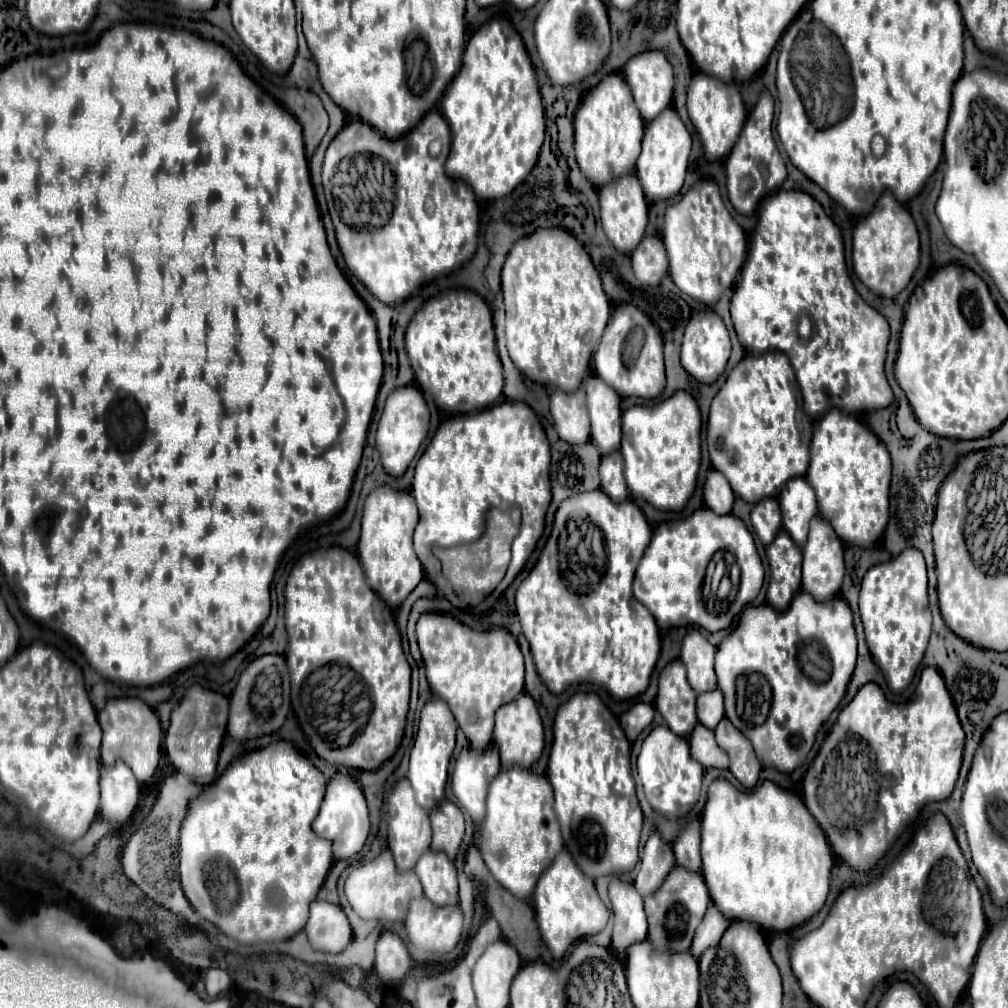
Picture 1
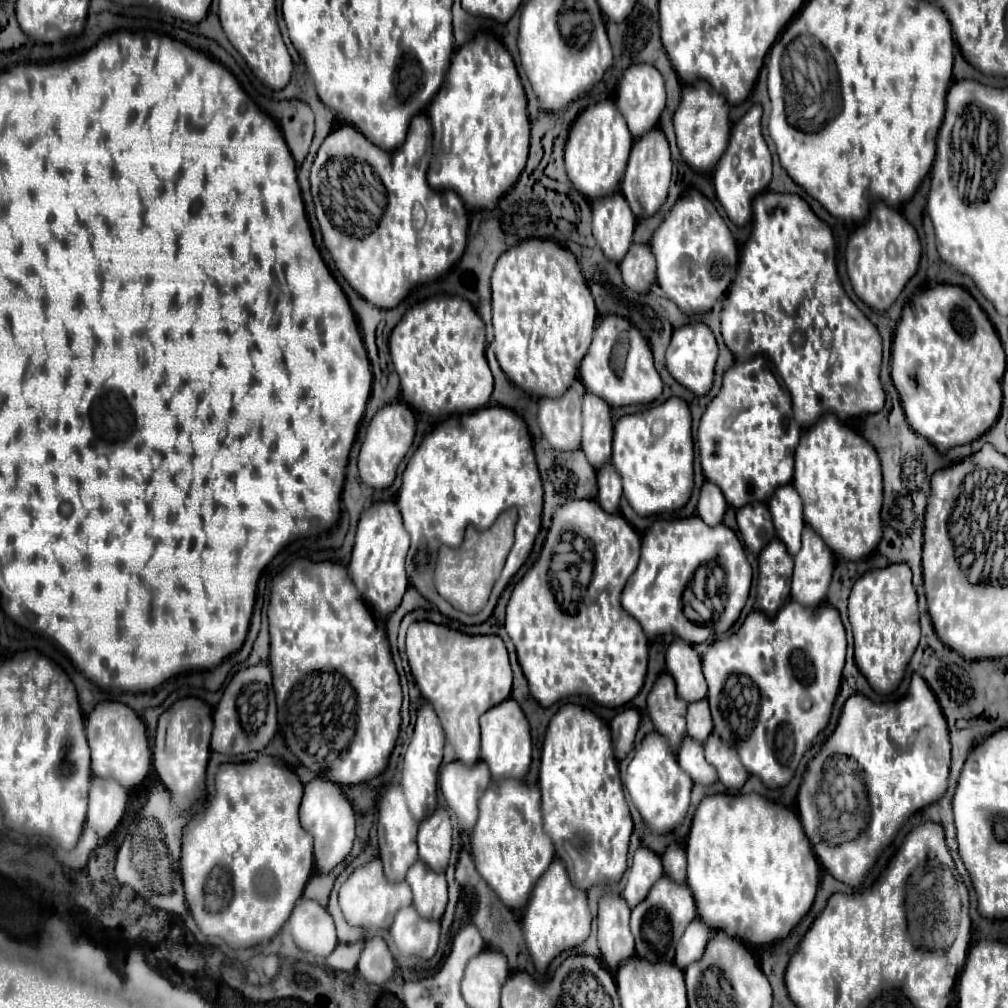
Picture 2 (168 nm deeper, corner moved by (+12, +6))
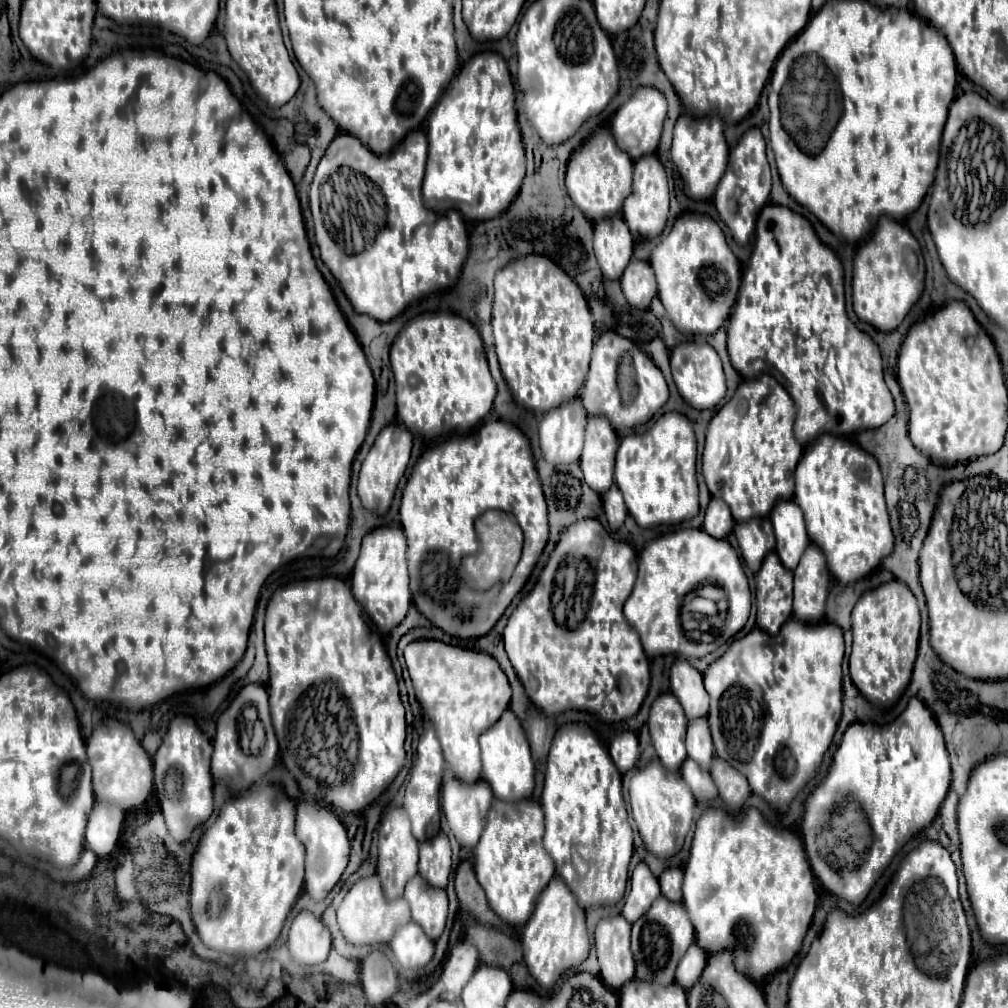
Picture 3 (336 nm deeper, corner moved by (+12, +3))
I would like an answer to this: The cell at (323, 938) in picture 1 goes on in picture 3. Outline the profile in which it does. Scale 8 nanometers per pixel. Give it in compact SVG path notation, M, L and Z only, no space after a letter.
M301 911L291 923L289 941L291 957L301 965L323 963L331 949L331 933L311 911Z

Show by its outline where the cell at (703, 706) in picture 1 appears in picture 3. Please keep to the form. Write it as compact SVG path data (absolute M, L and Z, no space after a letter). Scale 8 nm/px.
M699 717L699 721L689 721L687 755L695 759L703 769L709 769L713 759L713 739L711 729L707 725L707 717Z

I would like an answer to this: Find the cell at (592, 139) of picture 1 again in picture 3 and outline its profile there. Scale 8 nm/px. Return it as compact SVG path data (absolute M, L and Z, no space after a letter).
M607 127L597 129L577 151L573 151L567 173L565 173L565 187L573 203L587 215L587 219L595 221L601 217L621 215L621 207L625 197L631 193L631 173L633 161L615 145L615 137Z

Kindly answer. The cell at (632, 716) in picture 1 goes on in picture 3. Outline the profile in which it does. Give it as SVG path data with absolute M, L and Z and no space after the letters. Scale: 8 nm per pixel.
M621 731L619 735L615 735L615 739L609 745L609 753L613 763L617 765L617 769L621 773L629 771L639 755L639 741L637 735L633 731Z

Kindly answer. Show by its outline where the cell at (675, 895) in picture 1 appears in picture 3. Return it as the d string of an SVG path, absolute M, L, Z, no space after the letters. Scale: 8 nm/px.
M657 897L651 909L633 923L631 933L631 951L635 957L637 973L635 977L645 981L655 981L661 985L669 985L675 981L675 967L687 947L695 941L695 929L691 919L687 917L687 909L683 903L667 901L667 897Z

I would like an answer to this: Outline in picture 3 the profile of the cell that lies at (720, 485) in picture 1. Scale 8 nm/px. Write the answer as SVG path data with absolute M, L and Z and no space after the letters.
M711 499L709 507L705 511L705 521L703 521L703 529L717 539L723 539L729 535L729 531L733 529L733 517L731 511L727 507L727 503L723 499Z

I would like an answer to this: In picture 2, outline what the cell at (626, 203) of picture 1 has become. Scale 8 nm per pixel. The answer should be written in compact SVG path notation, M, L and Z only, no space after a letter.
M611 194L611 198L603 198L603 202L593 202L591 208L593 236L605 258L619 264L631 246L635 216L621 194Z

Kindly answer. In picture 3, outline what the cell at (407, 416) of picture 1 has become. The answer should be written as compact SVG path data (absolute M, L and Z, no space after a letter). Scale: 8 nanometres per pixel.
M393 421L381 429L381 433L377 435L377 439L375 439L371 451L367 453L367 457L361 465L361 471L359 471L357 491L359 491L359 497L365 505L365 509L379 511L379 513L385 513L389 509L393 495L395 495L395 489L399 485L399 479L403 477L403 473L407 469L411 445L413 445L413 437L401 421Z

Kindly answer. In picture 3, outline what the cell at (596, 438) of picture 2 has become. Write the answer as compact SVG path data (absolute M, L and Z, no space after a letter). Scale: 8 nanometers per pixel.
M589 417L585 431L585 447L579 459L585 481L597 493L605 493L613 483L613 465L619 441L609 421L603 417Z

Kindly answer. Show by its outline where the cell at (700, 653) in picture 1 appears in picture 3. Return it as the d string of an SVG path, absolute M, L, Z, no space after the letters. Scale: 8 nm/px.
M677 659L671 667L671 691L685 709L687 719L697 719L709 711L709 693L703 687L703 675L685 659Z

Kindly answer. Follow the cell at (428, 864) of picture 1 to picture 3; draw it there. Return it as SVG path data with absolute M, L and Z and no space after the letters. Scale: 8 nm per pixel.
M415 875L405 887L405 899L411 905L413 921L419 923L431 939L437 939L445 929L447 893L427 885L421 875Z

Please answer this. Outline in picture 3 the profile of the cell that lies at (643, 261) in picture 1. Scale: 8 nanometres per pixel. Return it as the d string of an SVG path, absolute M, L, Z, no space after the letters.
M631 259L619 281L621 281L621 289L625 293L625 299L633 307L647 309L651 299L657 295L655 273L647 261Z

